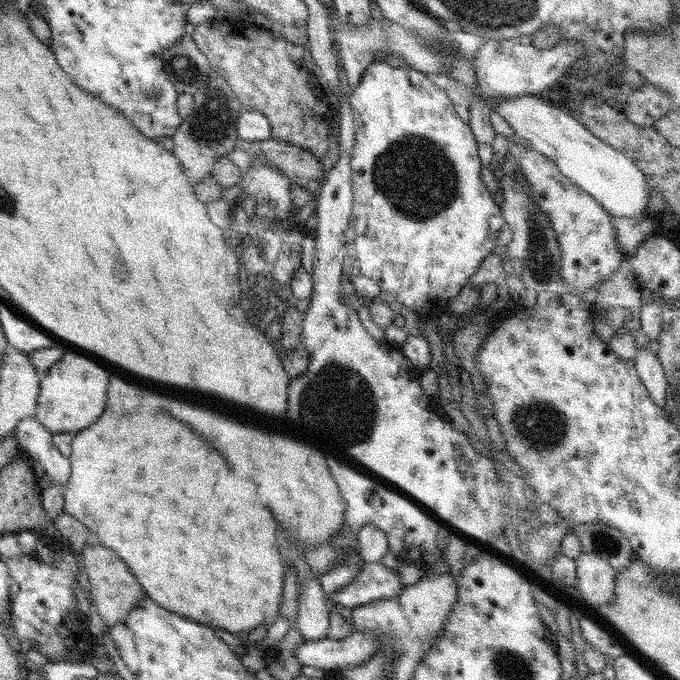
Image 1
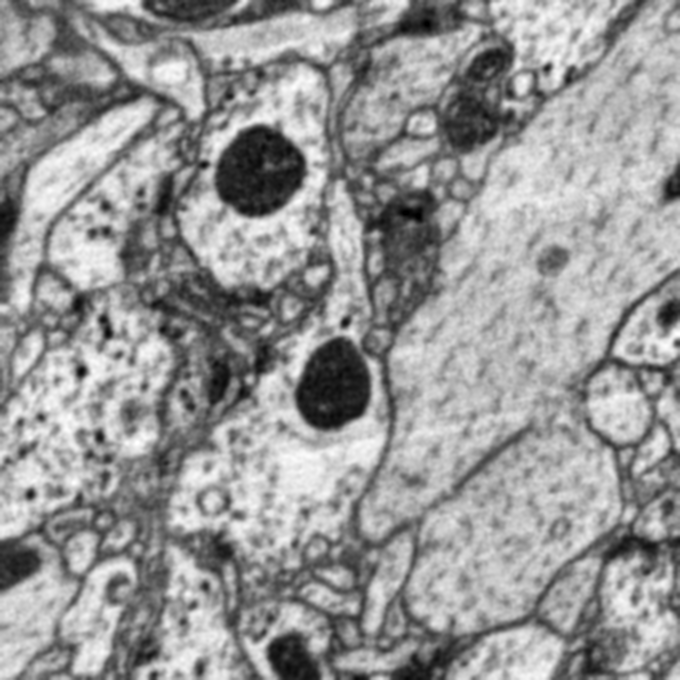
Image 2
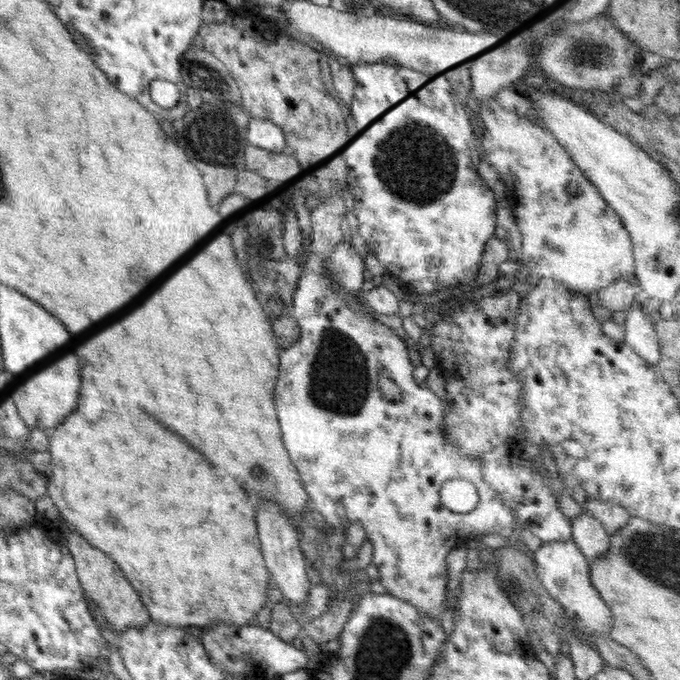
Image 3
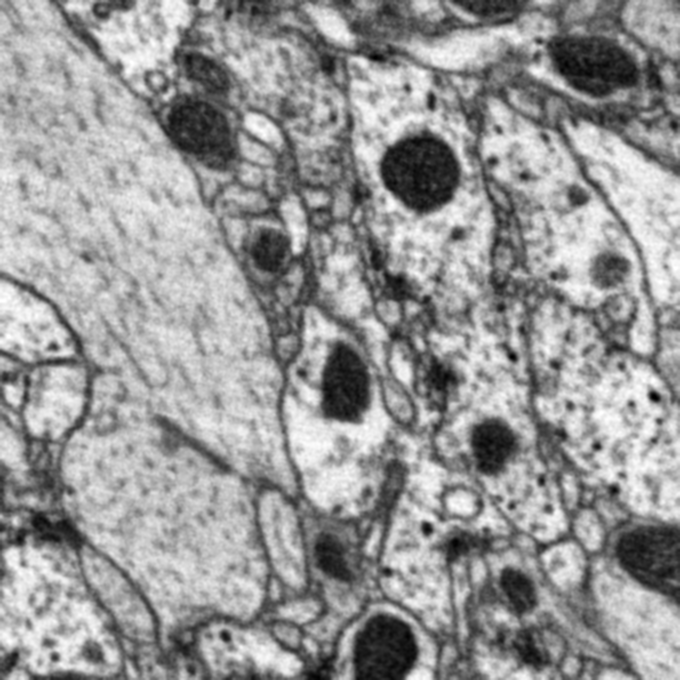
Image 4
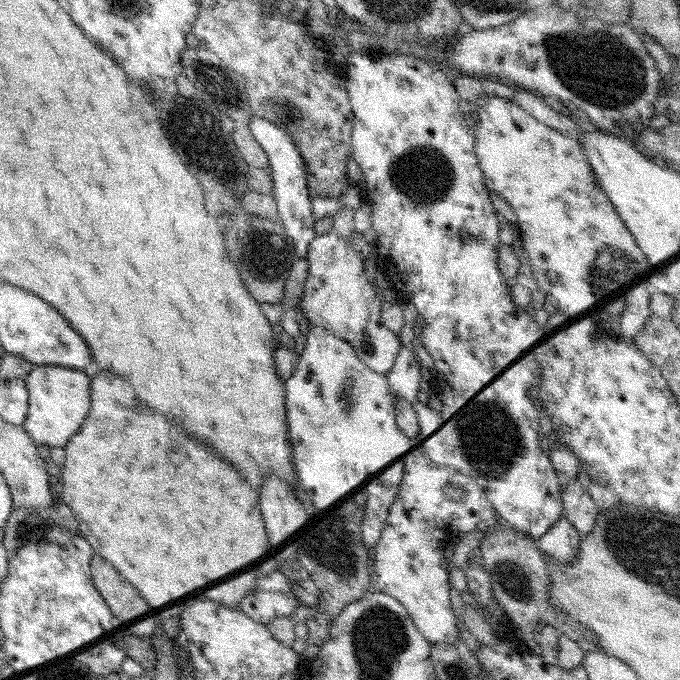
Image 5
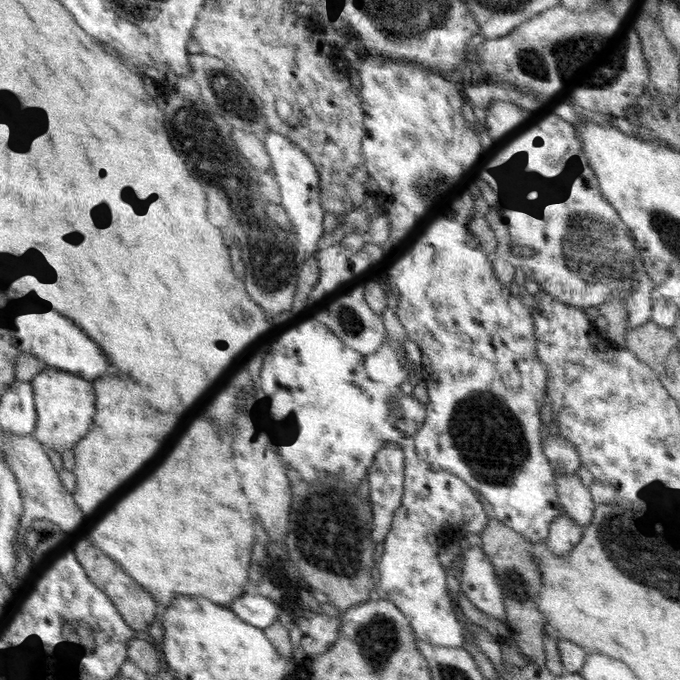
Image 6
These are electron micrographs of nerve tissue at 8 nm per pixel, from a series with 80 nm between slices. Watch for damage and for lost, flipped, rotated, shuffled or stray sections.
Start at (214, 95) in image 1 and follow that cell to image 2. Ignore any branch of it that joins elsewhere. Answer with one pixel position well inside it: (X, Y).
(470, 129)

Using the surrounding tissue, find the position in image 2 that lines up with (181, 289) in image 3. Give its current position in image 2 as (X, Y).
(487, 305)

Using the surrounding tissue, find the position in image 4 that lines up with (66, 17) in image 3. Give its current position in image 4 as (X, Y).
(60, 9)

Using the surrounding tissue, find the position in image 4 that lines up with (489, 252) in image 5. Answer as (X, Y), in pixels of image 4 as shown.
(485, 245)

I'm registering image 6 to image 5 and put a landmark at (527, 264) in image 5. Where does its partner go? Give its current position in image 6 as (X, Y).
(507, 240)

